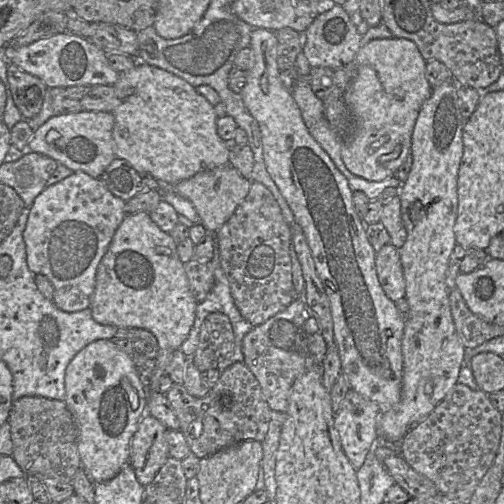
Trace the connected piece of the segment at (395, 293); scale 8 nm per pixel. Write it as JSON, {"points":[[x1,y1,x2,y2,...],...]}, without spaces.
{"points":[[391,243,376,254,376,271,386,296,393,302,405,298,406,284,398,249]]}

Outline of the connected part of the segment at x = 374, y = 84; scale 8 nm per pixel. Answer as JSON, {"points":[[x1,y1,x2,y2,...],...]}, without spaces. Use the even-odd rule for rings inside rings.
{"points":[[375,39,360,47,352,66,352,80,344,94,353,127,343,138,341,158,350,173,367,181,380,182,395,176,411,154,412,133,419,111,432,93,425,66,426,61,417,46,408,39]]}

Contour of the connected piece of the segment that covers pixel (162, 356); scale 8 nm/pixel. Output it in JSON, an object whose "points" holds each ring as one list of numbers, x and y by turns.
{"points":[[137,212,125,216,97,269,95,289,90,303,93,319,101,325,145,329,157,340,156,364,151,372,148,390,158,390,159,380,165,374,174,351,180,349,181,344,187,339,195,320,198,302,191,292,184,264,179,258,177,244,172,236,156,225,149,213]]}

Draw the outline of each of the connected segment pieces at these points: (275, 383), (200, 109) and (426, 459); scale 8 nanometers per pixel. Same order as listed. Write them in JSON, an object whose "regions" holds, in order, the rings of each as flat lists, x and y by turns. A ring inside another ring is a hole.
{"regions":[[[296,298,285,310,253,327,242,340,244,363,259,382,264,399,272,411,286,413,295,380,313,367,322,367,327,344,320,329,313,334,305,331,308,317,306,303,302,298]],[[137,63,132,69,120,73,119,79,115,84,113,84,113,88,117,98,117,105,112,112,115,118,112,130,114,153,117,158,124,159,129,162,129,164,138,172,151,175,163,186,173,186,182,180,191,178,199,172,213,170,229,165,229,152,231,143,226,143,217,134,218,118,215,114,214,106,212,106,202,95,196,91,193,86,191,86,184,79,158,67,145,63]],[[456,383,429,416,403,437,400,442,400,455,417,473,431,480,439,493,469,503,497,455,501,432,502,413,493,407,488,394,480,389,472,390,464,384]]]}

